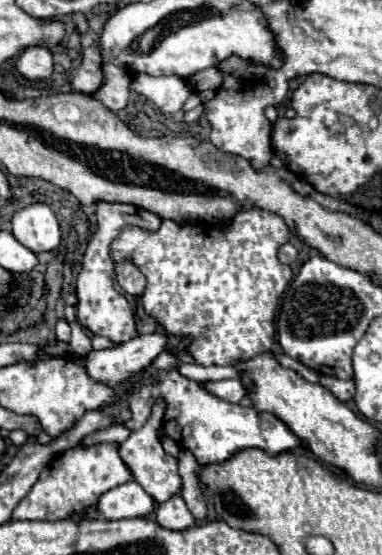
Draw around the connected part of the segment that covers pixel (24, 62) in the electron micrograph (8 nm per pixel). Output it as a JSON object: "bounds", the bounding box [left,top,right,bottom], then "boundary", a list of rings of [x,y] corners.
{"bounds":[17,47,53,79],"boundary":[[[29,47],[17,59],[17,71],[31,79],[47,79],[53,73],[53,57],[47,47]]]}

